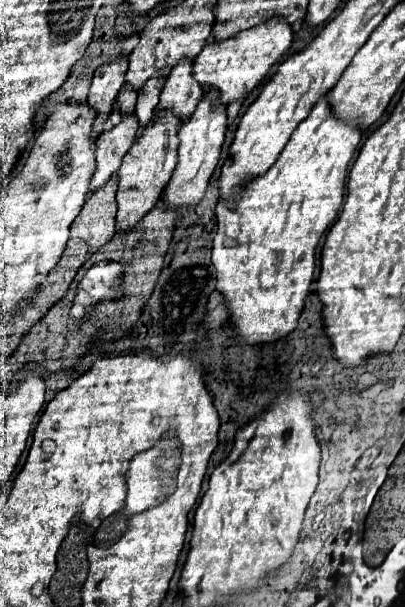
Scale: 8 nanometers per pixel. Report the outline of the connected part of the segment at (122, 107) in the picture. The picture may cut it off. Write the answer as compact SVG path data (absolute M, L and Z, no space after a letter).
M124 84L122 86L122 92L118 96L118 110L120 112L134 112L134 106L136 106L136 90L130 86L130 84Z

